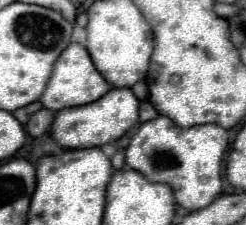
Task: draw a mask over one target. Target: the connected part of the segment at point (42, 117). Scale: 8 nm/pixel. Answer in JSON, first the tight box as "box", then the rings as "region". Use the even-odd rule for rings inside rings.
{"box":[24,109,54,137],"region":[[[40,109],[40,111],[36,111],[36,113],[30,117],[30,121],[24,125],[24,129],[26,129],[28,135],[32,135],[32,137],[42,137],[42,135],[48,131],[48,127],[52,125],[52,119],[54,119],[54,111],[50,111],[50,109]]]}

